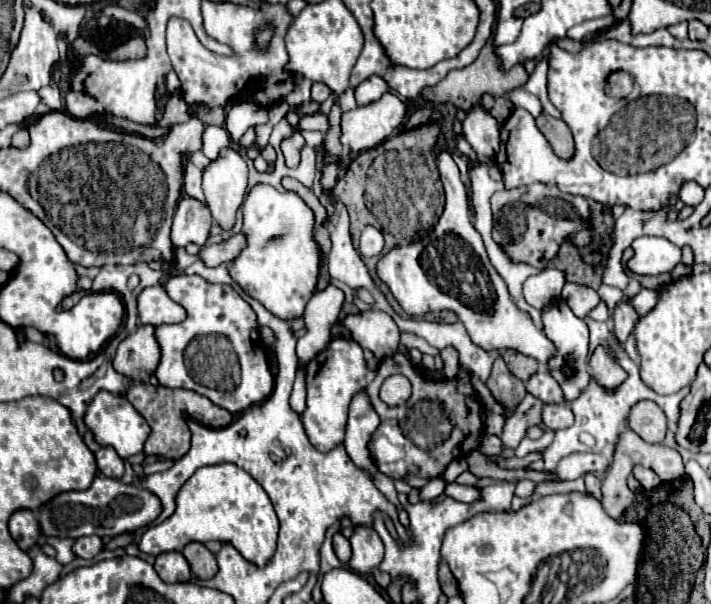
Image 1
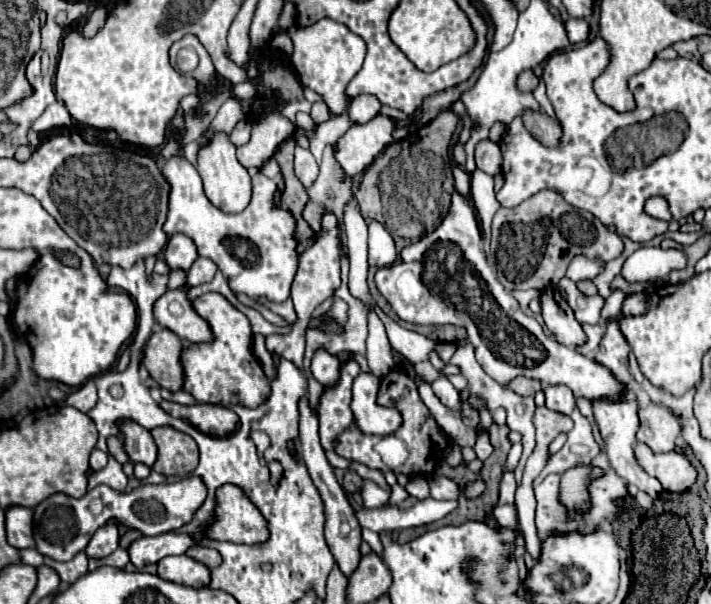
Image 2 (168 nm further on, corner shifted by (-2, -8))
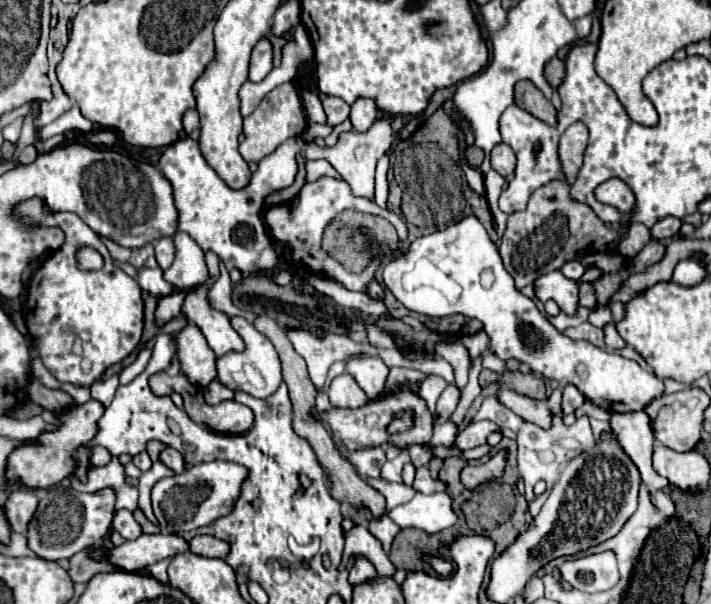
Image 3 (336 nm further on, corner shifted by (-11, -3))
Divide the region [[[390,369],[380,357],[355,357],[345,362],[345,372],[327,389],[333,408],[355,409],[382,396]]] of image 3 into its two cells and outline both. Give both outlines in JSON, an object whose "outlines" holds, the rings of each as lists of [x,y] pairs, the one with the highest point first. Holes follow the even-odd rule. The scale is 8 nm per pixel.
{"outlines":[[[[355,357],[345,362],[345,372],[355,378],[369,400],[382,396],[390,369],[380,357]]],[[[346,372],[331,381],[327,393],[333,408],[355,409],[369,402],[367,394],[359,387],[355,378]]]]}

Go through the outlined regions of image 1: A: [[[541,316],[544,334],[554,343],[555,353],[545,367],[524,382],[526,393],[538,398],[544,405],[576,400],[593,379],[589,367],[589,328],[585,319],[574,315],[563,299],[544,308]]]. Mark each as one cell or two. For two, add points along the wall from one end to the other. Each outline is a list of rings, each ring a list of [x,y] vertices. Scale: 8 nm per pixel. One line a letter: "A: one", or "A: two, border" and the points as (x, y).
A: two, border (545, 366), (547, 373), (559, 386), (564, 401)

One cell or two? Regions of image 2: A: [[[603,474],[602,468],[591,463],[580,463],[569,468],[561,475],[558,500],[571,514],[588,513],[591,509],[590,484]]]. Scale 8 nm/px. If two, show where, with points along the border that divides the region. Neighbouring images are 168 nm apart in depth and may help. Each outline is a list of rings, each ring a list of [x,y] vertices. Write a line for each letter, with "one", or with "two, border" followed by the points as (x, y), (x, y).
A: one

